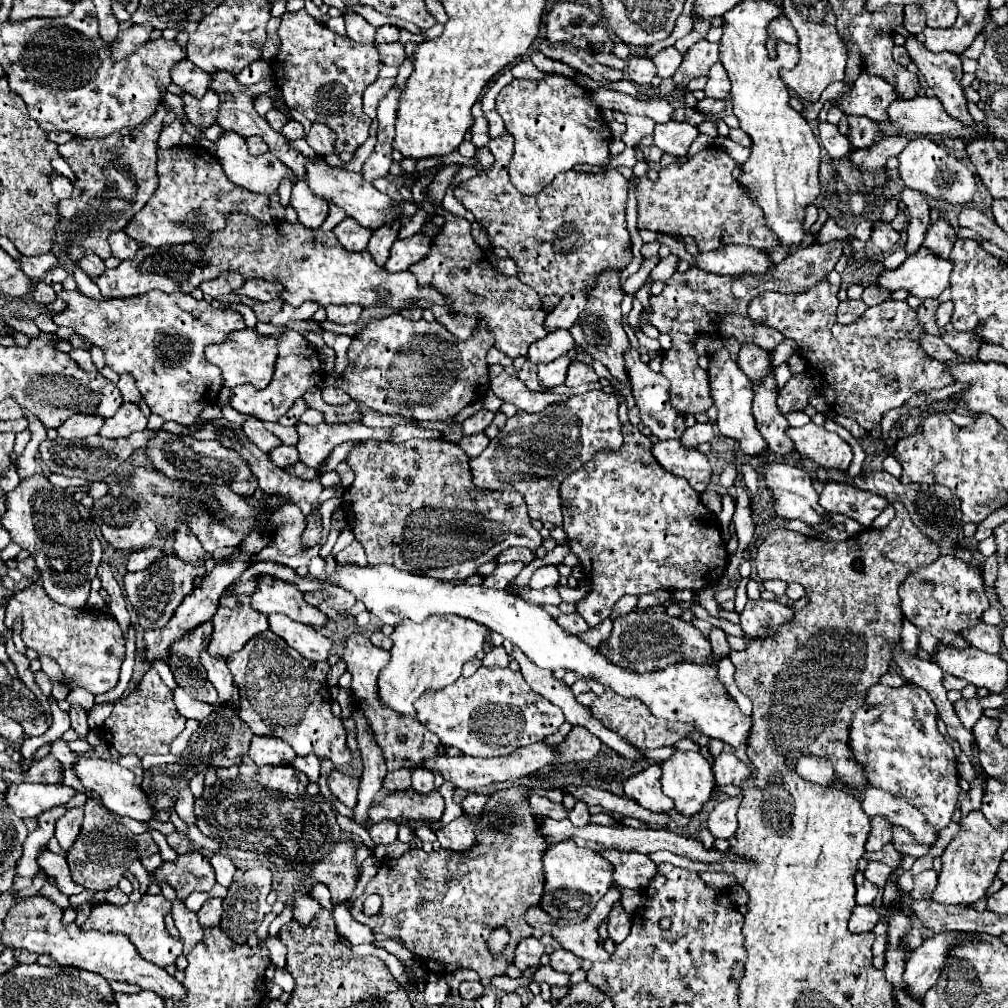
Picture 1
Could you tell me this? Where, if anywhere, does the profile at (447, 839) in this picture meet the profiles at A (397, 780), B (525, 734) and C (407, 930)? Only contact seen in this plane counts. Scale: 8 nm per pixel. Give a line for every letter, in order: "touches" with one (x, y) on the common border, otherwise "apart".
A: apart
B: apart
C: touches (471, 843)

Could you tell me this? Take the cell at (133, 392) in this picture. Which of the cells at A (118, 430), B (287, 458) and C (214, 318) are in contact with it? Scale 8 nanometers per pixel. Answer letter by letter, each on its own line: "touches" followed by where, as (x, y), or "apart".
A: touches (138, 407)
B: apart
C: touches (138, 389)

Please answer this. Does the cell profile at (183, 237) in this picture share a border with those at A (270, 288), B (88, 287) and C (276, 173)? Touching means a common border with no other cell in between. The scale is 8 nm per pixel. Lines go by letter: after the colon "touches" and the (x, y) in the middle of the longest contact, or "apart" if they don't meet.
A: apart
B: apart
C: touches (234, 182)

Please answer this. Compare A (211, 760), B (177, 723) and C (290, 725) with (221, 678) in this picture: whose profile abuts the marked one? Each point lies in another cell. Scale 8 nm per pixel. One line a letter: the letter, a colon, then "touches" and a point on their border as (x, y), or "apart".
A: touches (226, 704)
B: apart
C: touches (233, 681)

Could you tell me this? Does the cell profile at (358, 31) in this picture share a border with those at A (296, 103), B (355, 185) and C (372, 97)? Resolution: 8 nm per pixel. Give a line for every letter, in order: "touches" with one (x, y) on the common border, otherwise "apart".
A: touches (361, 43)
B: apart
C: apart

